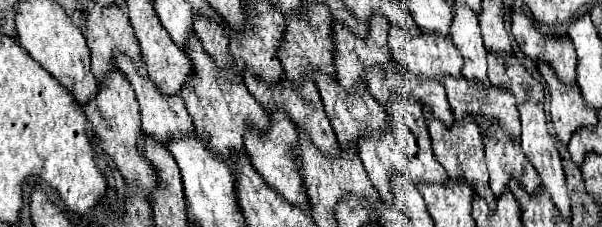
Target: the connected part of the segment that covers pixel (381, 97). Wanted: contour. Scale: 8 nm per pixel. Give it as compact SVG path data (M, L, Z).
M370 69L370 81L368 81L368 91L370 95L386 107L388 103L388 93L384 93L384 73L380 69Z

